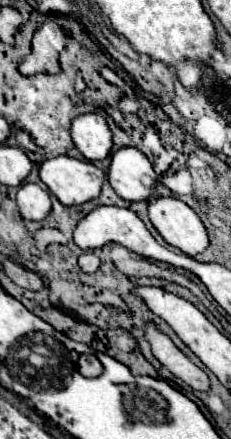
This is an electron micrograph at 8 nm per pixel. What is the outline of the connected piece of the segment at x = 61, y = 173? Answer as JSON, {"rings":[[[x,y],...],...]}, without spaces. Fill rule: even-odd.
{"rings":[[[56,156],[40,166],[40,180],[64,206],[80,206],[98,198],[104,172],[92,162]]]}

